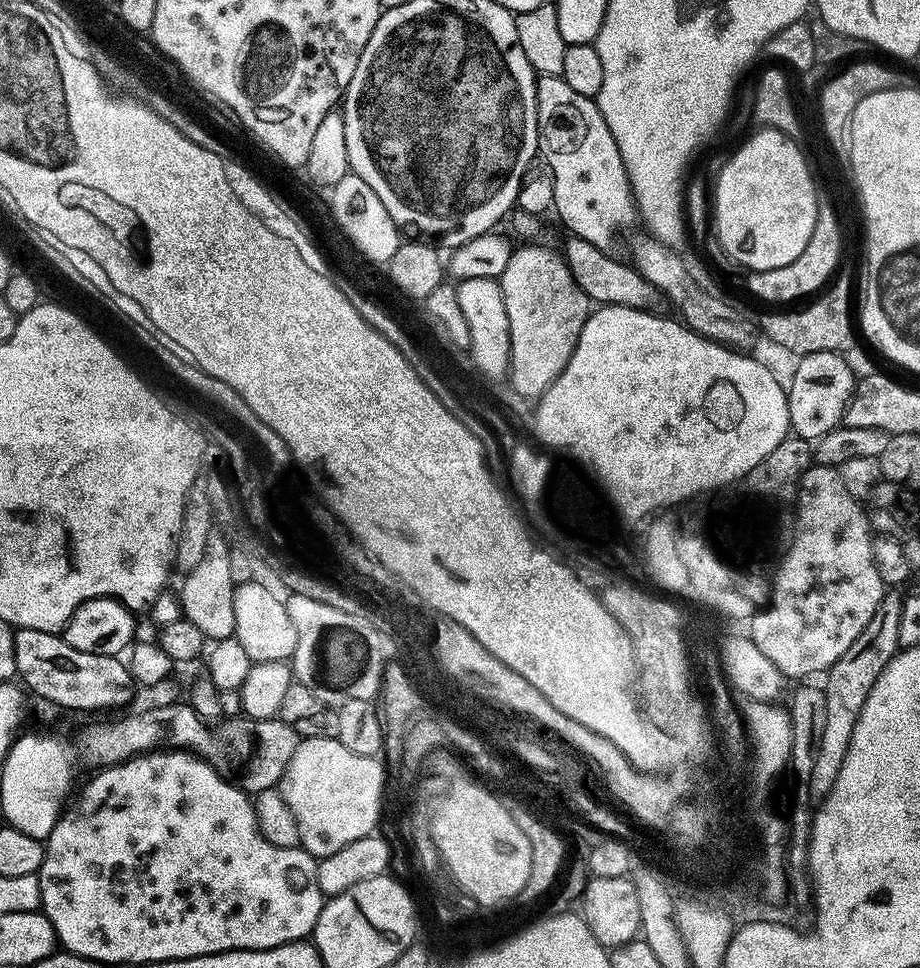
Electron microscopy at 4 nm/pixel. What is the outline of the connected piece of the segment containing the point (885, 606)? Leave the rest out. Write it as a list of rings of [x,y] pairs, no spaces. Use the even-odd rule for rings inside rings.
[[[884,599],[878,613],[862,637],[854,642],[832,669],[829,669],[828,682],[824,684],[827,698],[827,718],[823,734],[819,737],[816,750],[816,764],[808,781],[808,787],[816,802],[826,800],[841,774],[842,764],[853,740],[854,728],[858,724],[862,710],[869,700],[870,692],[877,685],[878,678],[886,670],[894,657],[899,655],[901,640],[901,620],[896,616],[896,608],[891,599]]]

